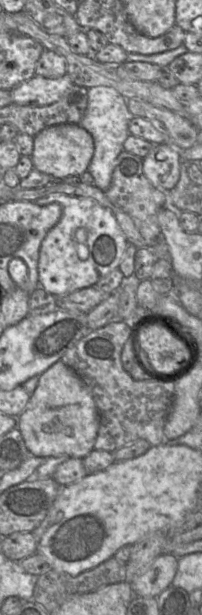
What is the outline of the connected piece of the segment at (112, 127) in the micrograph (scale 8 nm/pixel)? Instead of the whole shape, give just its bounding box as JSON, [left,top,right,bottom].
[79,86,133,192]

